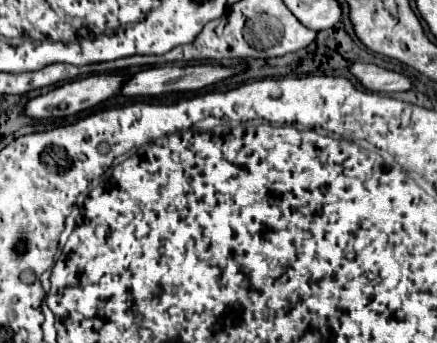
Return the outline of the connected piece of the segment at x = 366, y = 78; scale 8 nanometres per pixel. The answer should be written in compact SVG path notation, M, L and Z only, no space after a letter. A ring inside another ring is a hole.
M354 63L350 71L356 75L356 79L368 87L370 91L380 93L394 93L394 91L410 91L414 89L414 83L404 73L396 73L378 65L366 65L366 63Z

